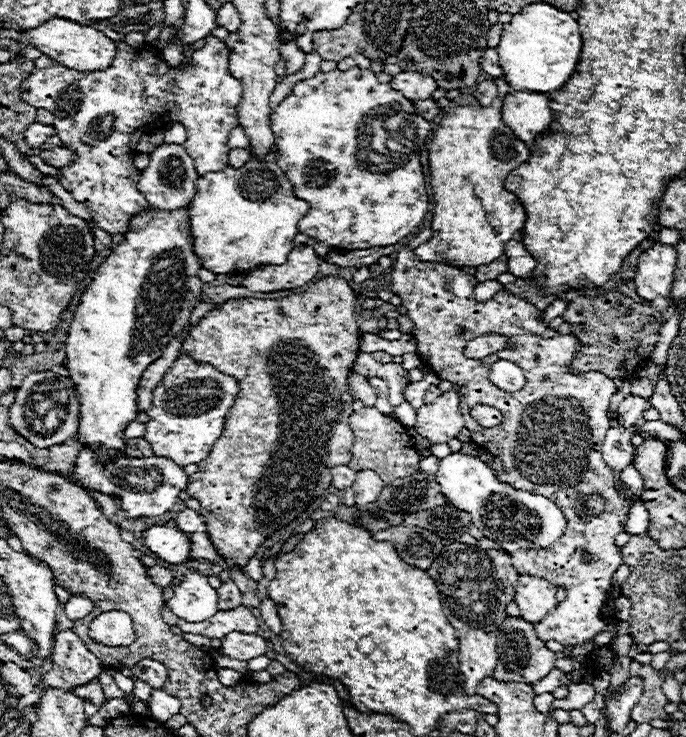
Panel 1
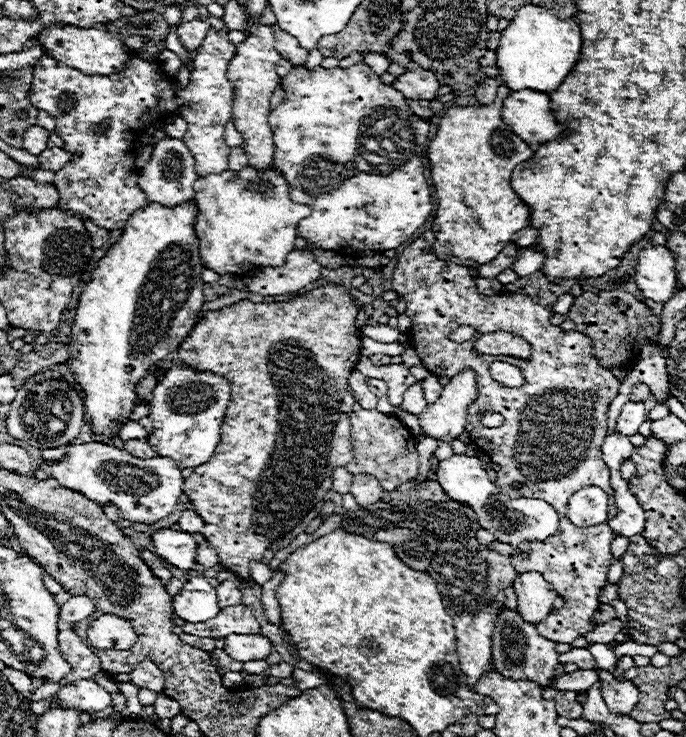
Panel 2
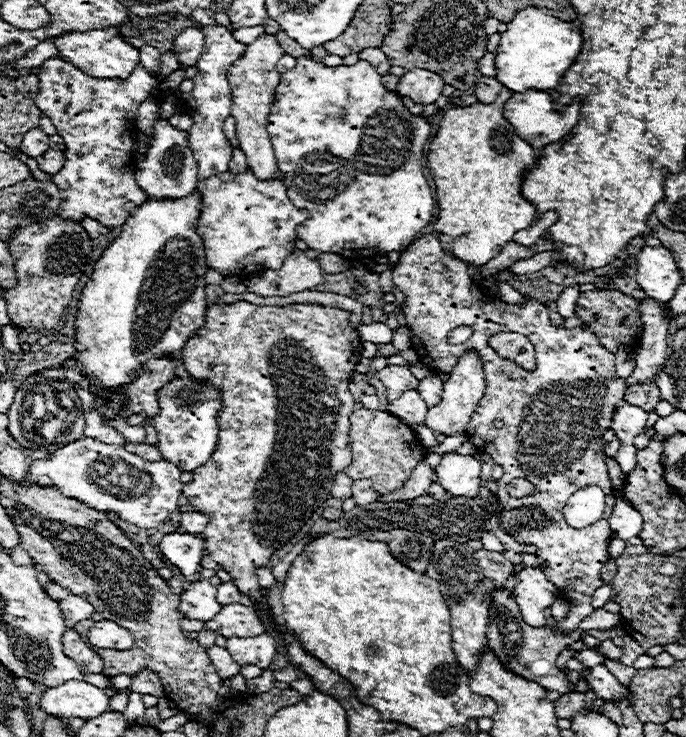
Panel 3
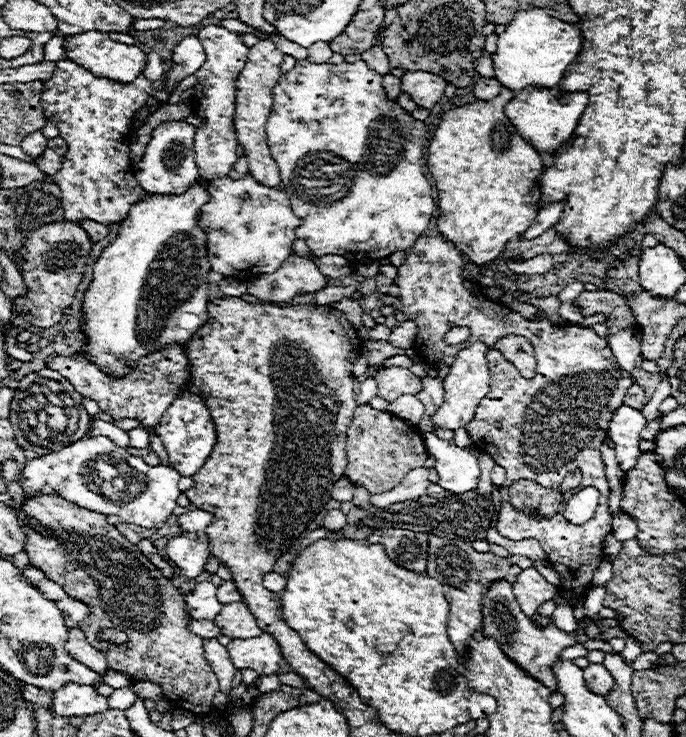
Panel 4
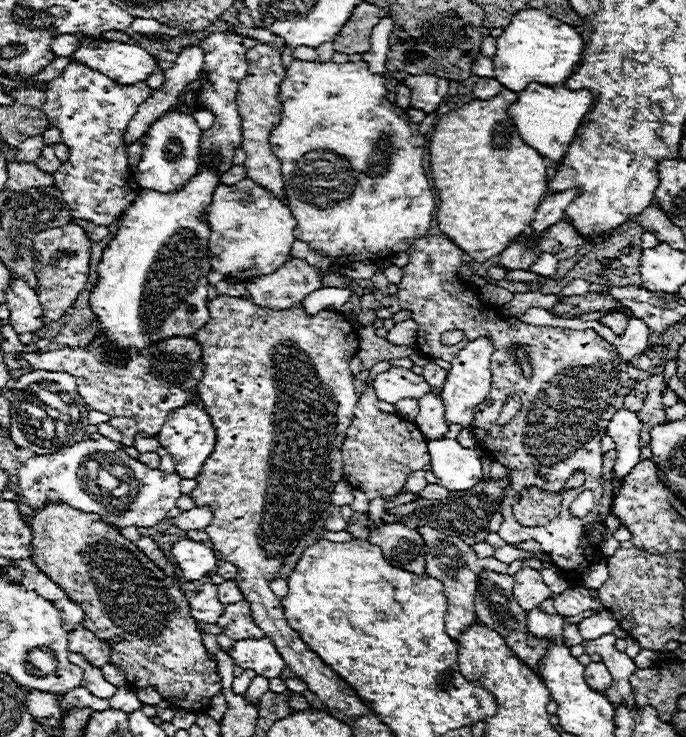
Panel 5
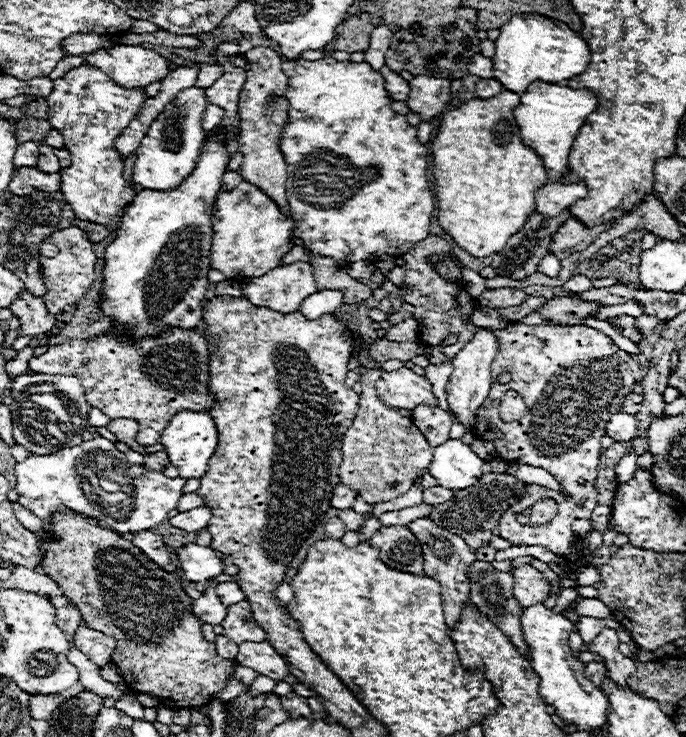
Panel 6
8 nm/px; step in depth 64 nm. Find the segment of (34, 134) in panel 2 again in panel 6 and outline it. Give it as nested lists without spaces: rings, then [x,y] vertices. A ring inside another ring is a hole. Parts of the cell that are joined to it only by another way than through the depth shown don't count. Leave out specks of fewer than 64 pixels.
[[[24,142],[16,150],[16,168],[36,168],[38,162],[38,144],[36,142]]]

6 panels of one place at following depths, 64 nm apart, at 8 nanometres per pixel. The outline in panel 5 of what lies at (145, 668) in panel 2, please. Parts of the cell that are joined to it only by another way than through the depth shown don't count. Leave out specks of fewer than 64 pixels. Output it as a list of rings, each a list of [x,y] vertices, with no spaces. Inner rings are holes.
[[[152,688],[136,690],[136,694],[138,694],[138,698],[140,698],[142,704],[152,704],[152,706],[156,706],[156,704],[162,702],[162,696],[160,696],[156,690],[152,690]]]

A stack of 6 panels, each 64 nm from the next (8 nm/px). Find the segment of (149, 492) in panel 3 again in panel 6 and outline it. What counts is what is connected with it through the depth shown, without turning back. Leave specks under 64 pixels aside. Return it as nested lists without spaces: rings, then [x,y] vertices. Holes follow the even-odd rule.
[[[102,436],[56,454],[28,454],[26,460],[16,464],[14,474],[18,502],[42,518],[44,524],[50,524],[54,512],[64,512],[64,508],[68,508],[92,516],[102,528],[110,528],[118,534],[156,528],[168,518],[168,512],[176,508],[186,484],[184,478],[168,478],[162,472],[130,464],[126,454],[116,450],[114,442]],[[108,482],[116,484],[116,488],[112,488],[116,492],[106,490]]]

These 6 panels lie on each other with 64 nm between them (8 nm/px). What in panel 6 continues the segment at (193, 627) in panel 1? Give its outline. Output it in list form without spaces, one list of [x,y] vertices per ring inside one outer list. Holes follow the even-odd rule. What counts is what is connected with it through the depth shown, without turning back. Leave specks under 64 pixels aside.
[[[242,600],[240,604],[228,606],[228,616],[222,622],[222,628],[224,628],[224,636],[236,644],[266,640],[266,632],[254,620],[248,600]]]

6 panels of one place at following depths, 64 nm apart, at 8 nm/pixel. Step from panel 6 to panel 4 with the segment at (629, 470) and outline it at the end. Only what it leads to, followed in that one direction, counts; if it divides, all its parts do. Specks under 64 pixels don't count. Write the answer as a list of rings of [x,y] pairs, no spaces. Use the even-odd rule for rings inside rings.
[[[620,406],[614,418],[610,420],[608,436],[616,444],[614,450],[620,470],[632,470],[636,466],[640,456],[640,448],[638,448],[640,430],[644,428],[644,424],[646,424],[644,414],[628,406]]]

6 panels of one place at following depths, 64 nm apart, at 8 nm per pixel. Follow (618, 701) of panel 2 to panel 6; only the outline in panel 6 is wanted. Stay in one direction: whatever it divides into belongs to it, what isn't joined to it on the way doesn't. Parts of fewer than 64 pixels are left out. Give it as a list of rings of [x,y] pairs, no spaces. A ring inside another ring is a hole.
[[[598,662],[584,664],[584,678],[592,680],[592,684],[600,686],[600,682],[602,682],[604,676],[606,676],[606,666],[604,664],[598,664]]]

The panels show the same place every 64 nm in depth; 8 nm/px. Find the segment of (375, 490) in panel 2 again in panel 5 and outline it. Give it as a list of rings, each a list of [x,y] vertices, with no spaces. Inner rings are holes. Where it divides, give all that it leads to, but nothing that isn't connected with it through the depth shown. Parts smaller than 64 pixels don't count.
[[[356,490],[356,496],[354,496],[354,502],[350,504],[350,508],[354,512],[358,512],[358,514],[366,514],[368,512],[368,498],[366,498],[366,494]]]

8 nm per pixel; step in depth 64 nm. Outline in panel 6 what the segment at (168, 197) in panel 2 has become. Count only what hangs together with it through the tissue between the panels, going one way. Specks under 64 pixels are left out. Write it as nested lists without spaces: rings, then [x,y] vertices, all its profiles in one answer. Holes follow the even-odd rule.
[[[194,86],[194,106],[172,106],[170,102],[160,112],[160,116],[156,116],[136,152],[132,178],[138,186],[148,190],[170,190],[176,188],[196,168],[200,148],[208,134],[202,128],[206,106],[208,106],[206,90]]]

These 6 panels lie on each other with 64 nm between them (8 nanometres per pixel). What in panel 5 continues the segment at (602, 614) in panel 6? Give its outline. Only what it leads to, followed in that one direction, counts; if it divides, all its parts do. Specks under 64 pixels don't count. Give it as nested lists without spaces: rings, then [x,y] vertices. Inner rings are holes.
[[[566,588],[560,596],[554,598],[554,606],[556,612],[564,616],[576,616],[584,610],[594,610],[596,614],[600,614],[604,610],[600,600],[592,598],[586,588]]]

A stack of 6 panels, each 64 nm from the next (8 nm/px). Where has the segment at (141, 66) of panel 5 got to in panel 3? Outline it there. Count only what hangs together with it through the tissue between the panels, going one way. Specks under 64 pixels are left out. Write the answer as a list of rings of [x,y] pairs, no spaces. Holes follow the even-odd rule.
[[[108,30],[70,32],[70,34],[54,38],[54,42],[56,42],[56,48],[58,48],[62,60],[68,60],[76,68],[80,68],[96,78],[122,78],[122,80],[126,80],[134,72],[134,68],[140,64],[140,50]]]

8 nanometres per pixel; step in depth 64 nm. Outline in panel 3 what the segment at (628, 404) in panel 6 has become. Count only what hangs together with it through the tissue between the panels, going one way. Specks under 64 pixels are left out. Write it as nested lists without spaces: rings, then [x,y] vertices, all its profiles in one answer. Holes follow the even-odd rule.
[[[636,384],[636,386],[630,386],[630,388],[626,390],[624,400],[626,400],[628,404],[636,404],[636,406],[642,408],[642,406],[646,404],[646,400],[648,400],[648,394],[644,392],[644,388],[642,388],[640,384]]]

